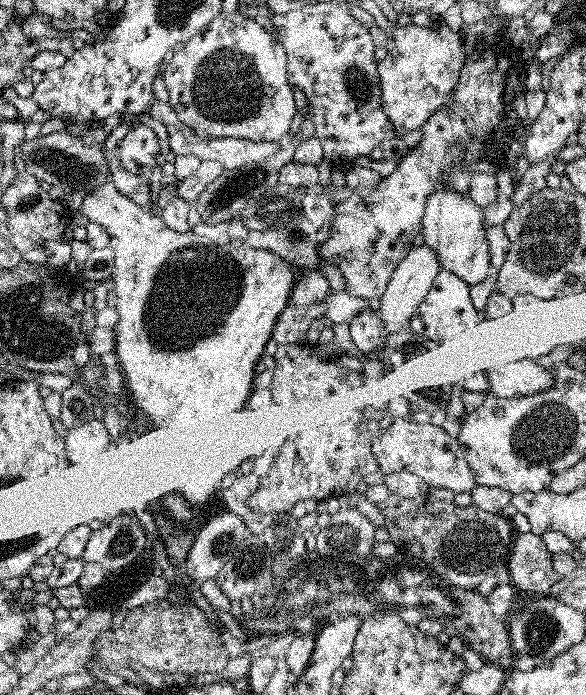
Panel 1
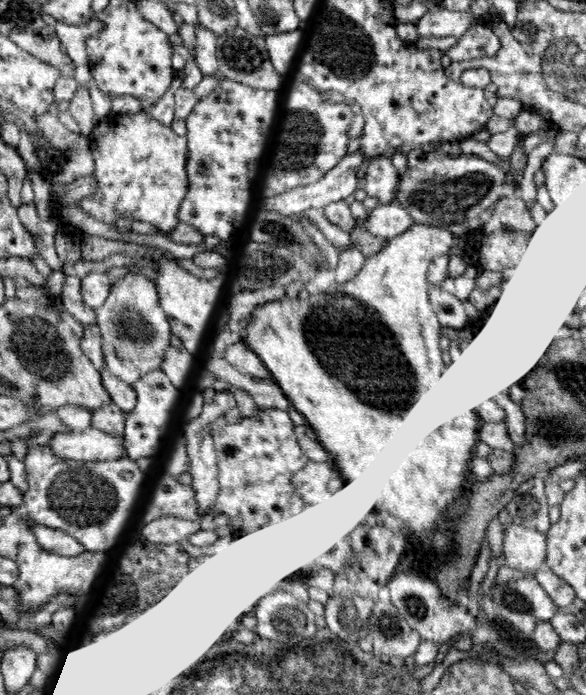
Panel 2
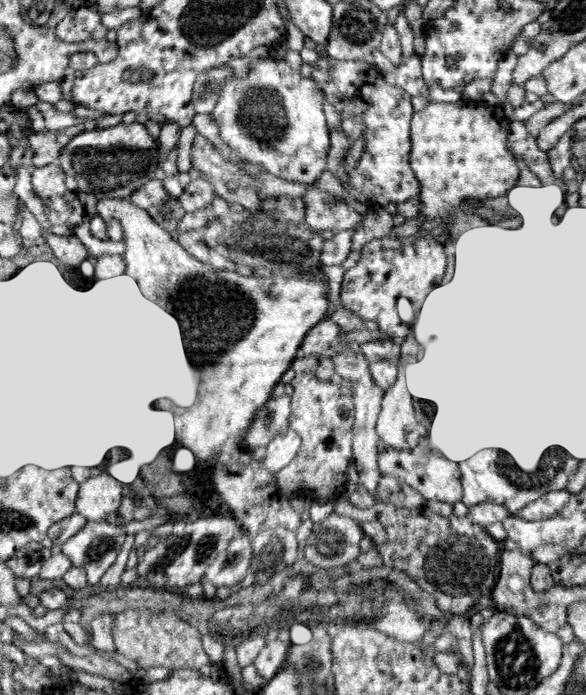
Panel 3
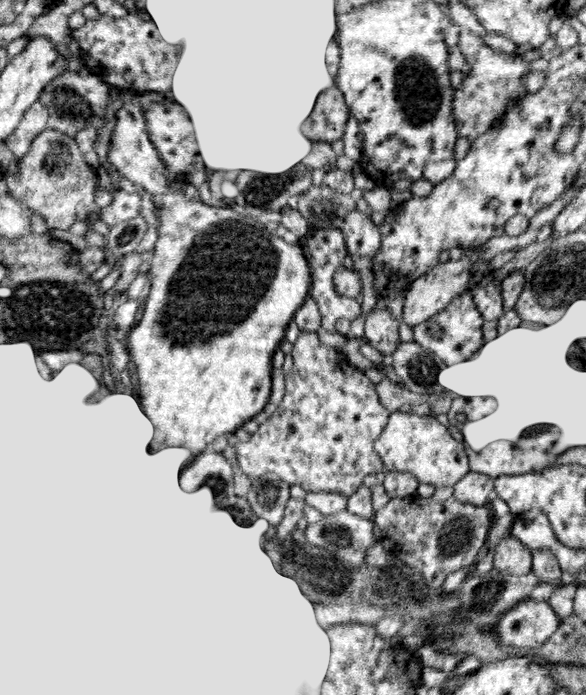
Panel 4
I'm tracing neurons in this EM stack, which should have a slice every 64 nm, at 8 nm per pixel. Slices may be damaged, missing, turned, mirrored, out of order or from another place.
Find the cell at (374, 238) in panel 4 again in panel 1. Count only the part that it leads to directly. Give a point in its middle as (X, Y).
(317, 210)

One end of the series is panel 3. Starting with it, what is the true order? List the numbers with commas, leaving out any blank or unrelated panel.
3, 2, 1, 4

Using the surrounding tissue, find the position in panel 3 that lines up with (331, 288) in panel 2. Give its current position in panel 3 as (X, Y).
(215, 263)

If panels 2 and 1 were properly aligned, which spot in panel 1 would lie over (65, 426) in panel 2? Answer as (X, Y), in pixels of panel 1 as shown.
(549, 357)

